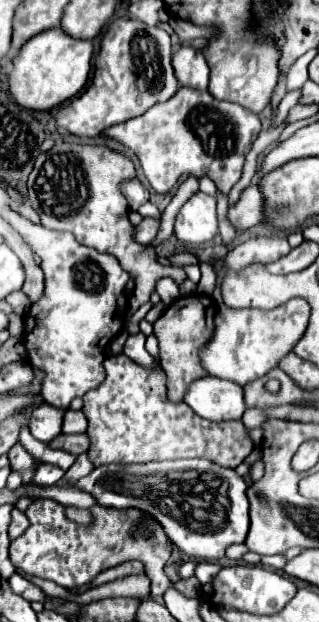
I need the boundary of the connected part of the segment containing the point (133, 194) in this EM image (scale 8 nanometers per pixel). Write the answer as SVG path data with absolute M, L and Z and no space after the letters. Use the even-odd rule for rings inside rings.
M134 178L134 180L128 180L122 184L124 188L124 194L126 194L126 199L128 201L128 207L131 211L137 211L139 208L139 196L144 196L144 199L149 198L149 192Z

